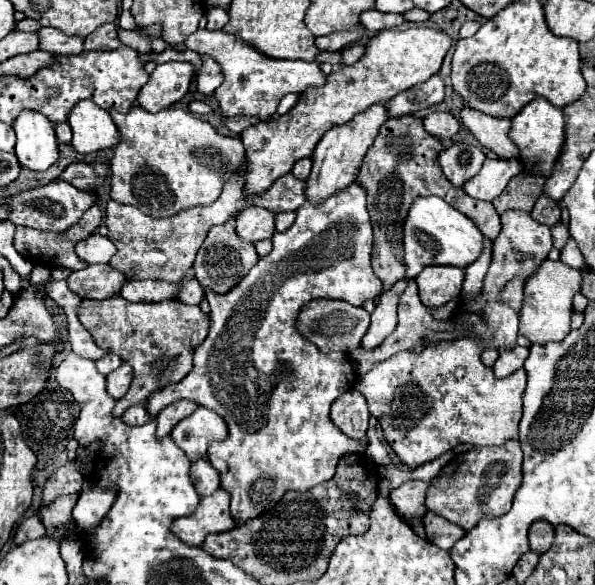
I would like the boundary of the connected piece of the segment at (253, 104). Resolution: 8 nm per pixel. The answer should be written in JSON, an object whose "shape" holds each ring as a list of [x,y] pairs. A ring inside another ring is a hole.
{"shape":[[[198,29],[192,33],[184,45],[200,55],[214,57],[224,73],[224,83],[214,91],[214,97],[218,99],[220,111],[226,117],[258,117],[258,119],[270,119],[276,113],[278,101],[286,93],[304,93],[308,87],[322,87],[326,83],[326,75],[322,73],[318,63],[306,63],[306,61],[278,61],[262,55],[254,47],[246,45],[238,37],[226,35],[224,31],[208,31]]]}

